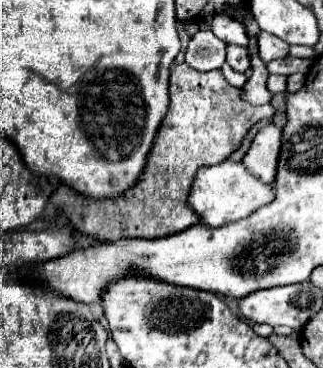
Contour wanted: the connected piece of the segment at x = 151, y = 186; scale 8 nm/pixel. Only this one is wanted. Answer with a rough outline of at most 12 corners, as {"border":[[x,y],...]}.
{"border":[[173,65],[169,111],[137,183],[49,203],[97,241],[195,225],[185,197],[275,109],[221,69]]}

